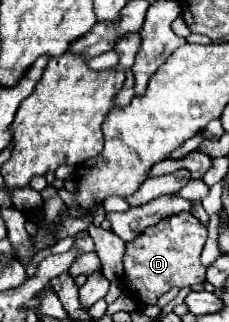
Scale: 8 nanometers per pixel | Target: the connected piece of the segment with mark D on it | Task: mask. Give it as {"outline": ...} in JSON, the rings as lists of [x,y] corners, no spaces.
{"outline":[[[179,213],[161,219],[157,225],[147,227],[125,249],[123,267],[127,291],[133,293],[141,305],[155,305],[155,301],[171,287],[193,287],[205,283],[205,267],[201,265],[201,251],[207,241],[207,227],[191,213]]]}

